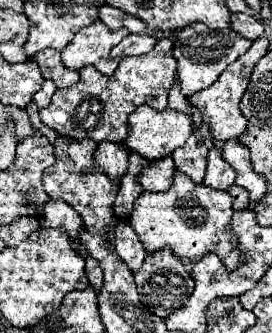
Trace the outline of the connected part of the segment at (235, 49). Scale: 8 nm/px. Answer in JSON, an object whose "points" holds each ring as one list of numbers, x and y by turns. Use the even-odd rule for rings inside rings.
{"points":[[193,23,185,27,173,45,173,53,177,55,177,75,181,81,181,93,191,97,193,93,199,93,201,89,215,83,225,71,225,67,237,57,241,57,249,47,251,41,239,37,233,29,209,29,203,23]]}

